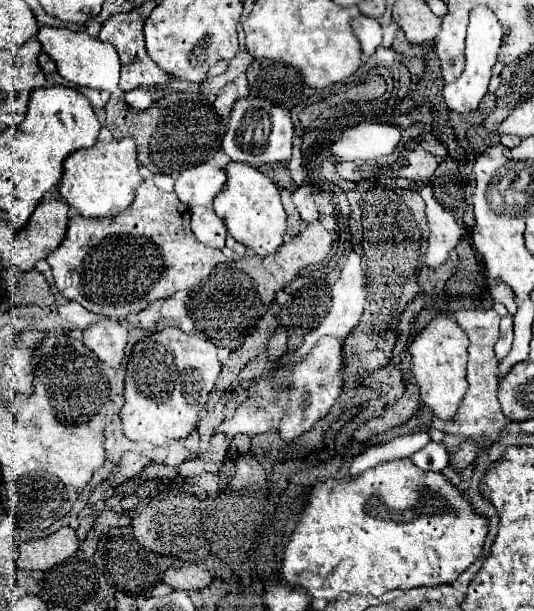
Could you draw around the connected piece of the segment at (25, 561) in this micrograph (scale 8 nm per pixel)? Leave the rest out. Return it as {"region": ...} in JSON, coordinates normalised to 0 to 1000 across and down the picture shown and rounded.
{"region":[[[124,861],[109,871],[45,887],[37,894],[37,913],[30,930],[97,930],[105,923],[116,923],[124,913],[131,913],[146,900],[146,881],[139,874],[139,864]]]}

